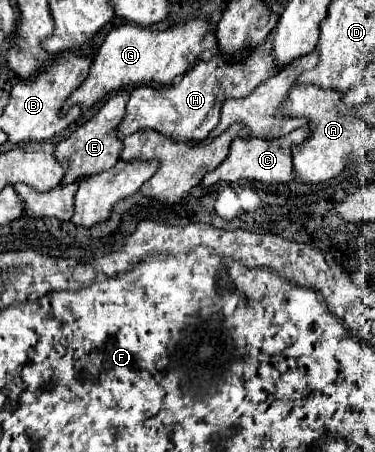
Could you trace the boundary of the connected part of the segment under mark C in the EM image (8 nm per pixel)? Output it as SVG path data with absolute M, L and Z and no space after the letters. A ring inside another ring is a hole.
M297 128L293 130L289 136L281 136L277 140L261 140L261 138L235 138L231 142L231 150L229 156L211 172L207 172L203 176L203 186L209 188L217 182L227 182L227 184L235 184L239 180L253 180L253 182L263 182L263 184L283 184L283 182L291 182L293 176L293 164L291 164L291 146L299 144L301 140L305 140L305 136L309 136L309 128Z

